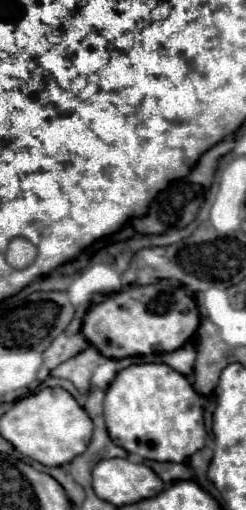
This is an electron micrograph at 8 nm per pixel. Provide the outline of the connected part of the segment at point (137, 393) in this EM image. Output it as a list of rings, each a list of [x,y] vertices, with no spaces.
[[[133,364],[121,370],[105,394],[105,422],[111,440],[125,448],[129,454],[137,454],[143,460],[157,462],[185,462],[197,450],[205,446],[205,424],[199,394],[187,382],[183,374],[167,364]]]

